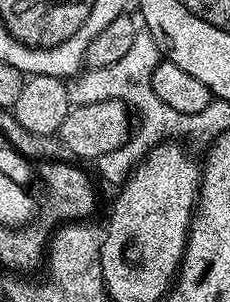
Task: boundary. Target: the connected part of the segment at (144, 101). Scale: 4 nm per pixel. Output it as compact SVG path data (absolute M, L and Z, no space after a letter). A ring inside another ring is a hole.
M139 31L135 35L135 43L118 62L111 63L105 68L86 70L67 83L69 102L72 106L86 105L97 101L121 101L128 105L130 110L135 111L136 116L137 113L141 116L141 122L138 125L136 122L135 132L130 136L126 145L97 159L100 175L107 182L113 183L115 187L125 182L127 176L125 161L136 162L156 145L170 139L181 139L189 125L188 117L162 103L159 95L155 95L155 91L151 87L151 75L155 73L155 67L162 59L161 48L155 43L153 36L148 31Z

